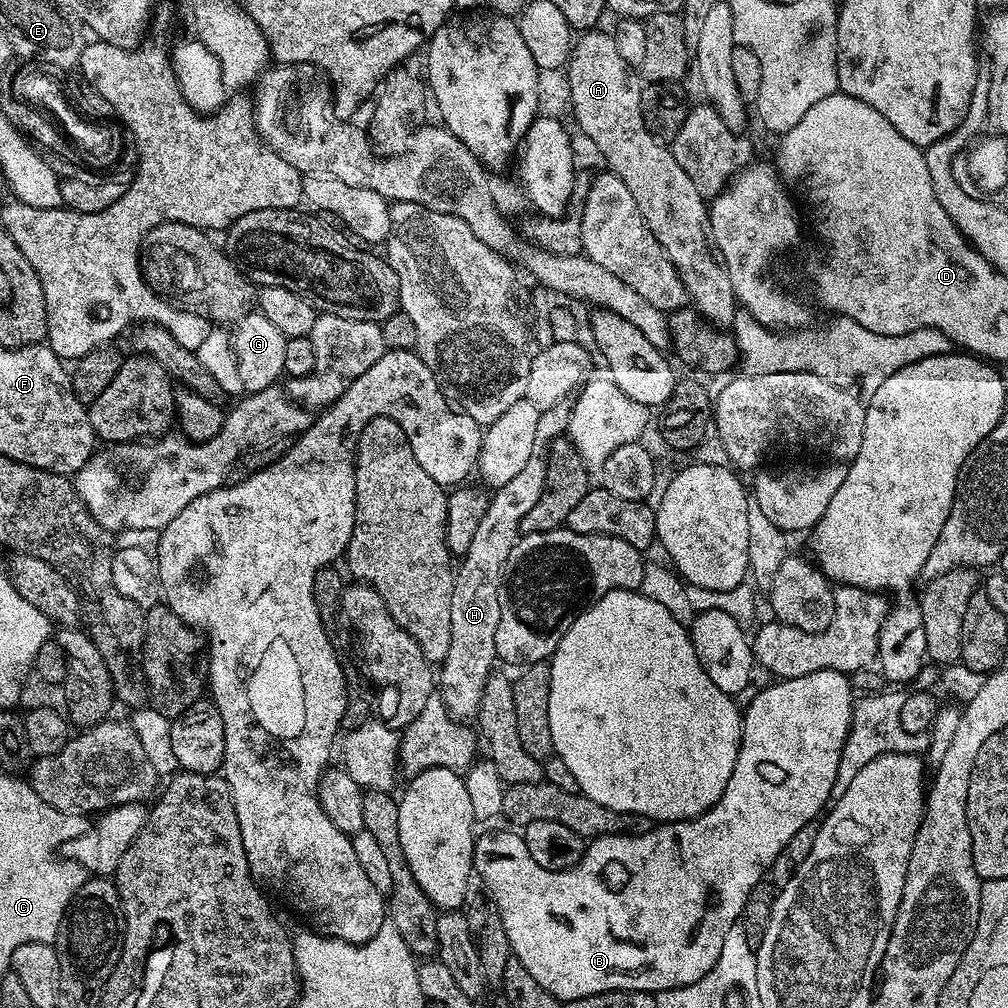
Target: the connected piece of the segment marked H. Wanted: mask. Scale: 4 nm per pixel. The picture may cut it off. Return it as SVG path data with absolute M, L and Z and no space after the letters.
M560 400L541 411L534 433L534 454L530 454L526 467L512 481L491 493L486 514L482 514L482 522L474 530L474 542L470 542L470 550L461 559L464 561L461 564L459 561L455 569L454 598L450 598L450 650L446 650L446 658L438 668L438 694L457 722L468 722L475 717L482 702L482 690L494 671L492 663L497 663L494 634L498 634L500 583L506 558L510 558L510 550L514 550L522 535L522 518L530 514L542 494L548 465L546 450L567 433L571 412L568 400Z

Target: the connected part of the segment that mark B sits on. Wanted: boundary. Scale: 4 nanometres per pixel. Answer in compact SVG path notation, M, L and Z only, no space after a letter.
M818 670L814 674L802 674L802 678L790 678L789 680L777 679L776 684L772 684L769 688L764 688L752 701L749 702L748 708L742 712L742 731L740 734L740 749L738 750L738 762L734 762L734 774L730 774L730 782L726 782L726 790L722 790L722 798L718 798L718 802L714 802L714 806L710 810L706 810L700 816L695 816L692 820L674 820L671 822L660 822L650 830L648 834L641 837L630 837L623 834L615 836L597 836L585 847L582 858L572 868L567 868L561 872L554 870L546 870L542 866L538 866L538 862L534 862L534 858L530 854L530 850L526 850L526 842L523 835L516 830L508 830L512 832L488 832L477 835L476 845L474 846L474 854L472 855L472 866L475 875L480 876L479 883L482 885L485 893L496 903L495 915L502 922L502 926L506 930L506 938L512 947L512 954L518 958L518 962L522 962L522 966L526 966L526 970L530 970L530 974L538 981L538 986L545 988L550 994L554 994L556 999L561 1002L577 1000L578 998L586 998L594 994L602 994L603 992L665 992L671 988L681 988L682 986L690 986L708 973L714 966L714 962L718 962L718 958L722 954L722 942L726 942L726 934L730 934L730 930L737 927L740 915L744 912L744 907L748 904L748 899L752 896L752 891L760 884L760 879L765 879L769 868L778 858L780 851L786 846L786 842L790 842L790 838L794 838L794 834L798 834L798 830L802 830L802 826L811 820L817 819L825 811L826 805L831 801L831 786L834 785L835 775L838 774L838 762L842 758L842 750L846 742L848 731L851 728L852 710L854 705L854 687L853 681L849 679L843 672L835 672L834 670Z

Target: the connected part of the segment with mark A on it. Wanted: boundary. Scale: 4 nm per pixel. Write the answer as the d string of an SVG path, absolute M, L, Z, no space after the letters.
M588 30L584 36L575 41L572 46L572 57L566 65L568 72L568 96L572 99L572 112L576 115L576 124L588 135L588 140L600 151L607 167L630 190L646 226L654 234L654 238L662 246L662 250L670 258L670 262L680 272L682 282L686 286L693 309L707 323L713 326L728 326L733 323L738 309L738 301L734 290L730 286L730 278L724 265L720 263L713 245L710 243L710 218L708 204L705 197L700 196L698 190L690 180L686 171L678 166L671 147L667 143L658 142L644 121L642 98L640 97L641 81L637 73L618 54L615 35L611 31Z

